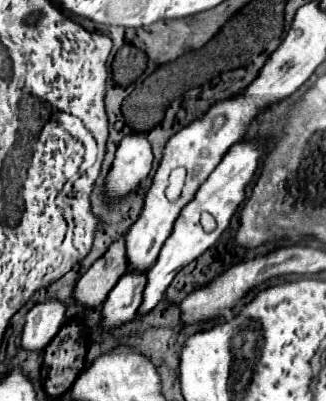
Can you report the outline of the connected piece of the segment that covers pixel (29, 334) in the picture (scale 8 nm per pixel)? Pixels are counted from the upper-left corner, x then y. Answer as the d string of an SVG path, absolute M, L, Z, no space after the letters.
M47 299L35 303L25 317L27 323L23 329L23 347L29 351L45 349L45 345L59 331L65 311L67 311L67 303L59 299Z

